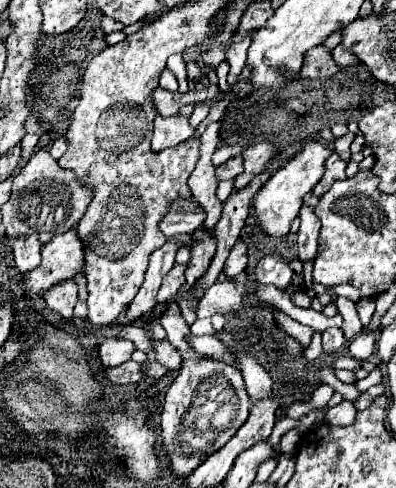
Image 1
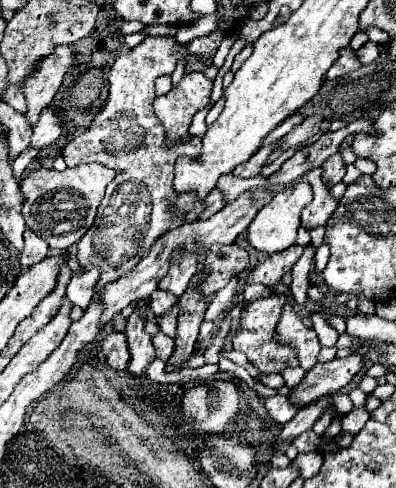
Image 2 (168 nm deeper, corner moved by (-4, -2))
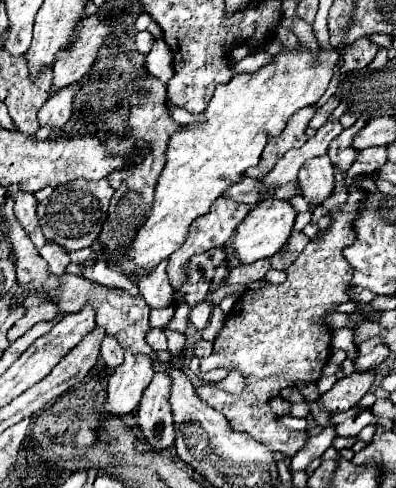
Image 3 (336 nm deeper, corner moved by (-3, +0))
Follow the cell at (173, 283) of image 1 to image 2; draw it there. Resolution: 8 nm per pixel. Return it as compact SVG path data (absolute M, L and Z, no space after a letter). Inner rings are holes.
M178 252L176 256L172 256L170 258L170 270L160 280L160 288L168 290L176 296L182 296L184 290L188 288L188 282L196 274L198 260L200 260L198 254L190 254L190 252Z

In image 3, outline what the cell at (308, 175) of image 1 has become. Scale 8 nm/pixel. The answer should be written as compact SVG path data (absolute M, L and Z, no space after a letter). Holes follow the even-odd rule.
M265 198L263 202L259 202L259 204L247 214L247 218L237 226L235 240L233 240L237 258L239 258L243 264L251 264L251 262L255 262L255 260L269 258L269 256L273 256L275 252L279 252L279 250L285 246L285 242L289 240L289 236L291 236L291 228L293 228L295 216L297 216L297 210L295 210L287 200Z

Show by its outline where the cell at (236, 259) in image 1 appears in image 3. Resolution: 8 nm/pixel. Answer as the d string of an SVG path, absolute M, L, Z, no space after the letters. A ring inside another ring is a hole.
M223 246L211 248L203 254L197 254L195 258L191 258L189 280L179 288L179 292L175 290L175 294L173 294L175 304L187 302L189 306L195 306L197 302L203 302L209 294L209 286L211 286L215 268L225 262L227 262L227 250Z

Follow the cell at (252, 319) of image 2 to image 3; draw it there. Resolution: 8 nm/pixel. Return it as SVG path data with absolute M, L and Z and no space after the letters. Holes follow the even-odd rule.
M355 182L349 186L349 194L347 204L333 214L333 224L327 230L321 230L319 238L311 240L299 258L287 268L287 280L283 284L267 284L261 290L247 290L237 298L233 310L225 318L223 330L213 342L215 356L201 358L203 372L219 366L241 370L245 376L245 390L241 394L229 394L207 384L197 388L197 396L219 410L231 422L233 430L247 432L269 450L287 456L299 452L309 436L279 426L267 402L277 396L281 388L293 386L297 380L317 382L321 368L329 360L331 330L321 322L321 318L327 312L333 312L335 304L349 300L351 268L341 250L355 238L351 222L355 220L355 210L363 200L363 192Z

